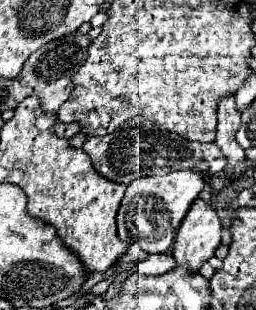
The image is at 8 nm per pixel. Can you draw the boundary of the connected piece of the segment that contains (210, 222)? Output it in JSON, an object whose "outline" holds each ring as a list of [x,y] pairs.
{"outline":[[[198,197],[186,213],[174,239],[172,255],[176,263],[188,263],[192,271],[198,271],[220,245],[220,231],[222,223],[218,213],[210,203],[206,203],[206,199]]]}

